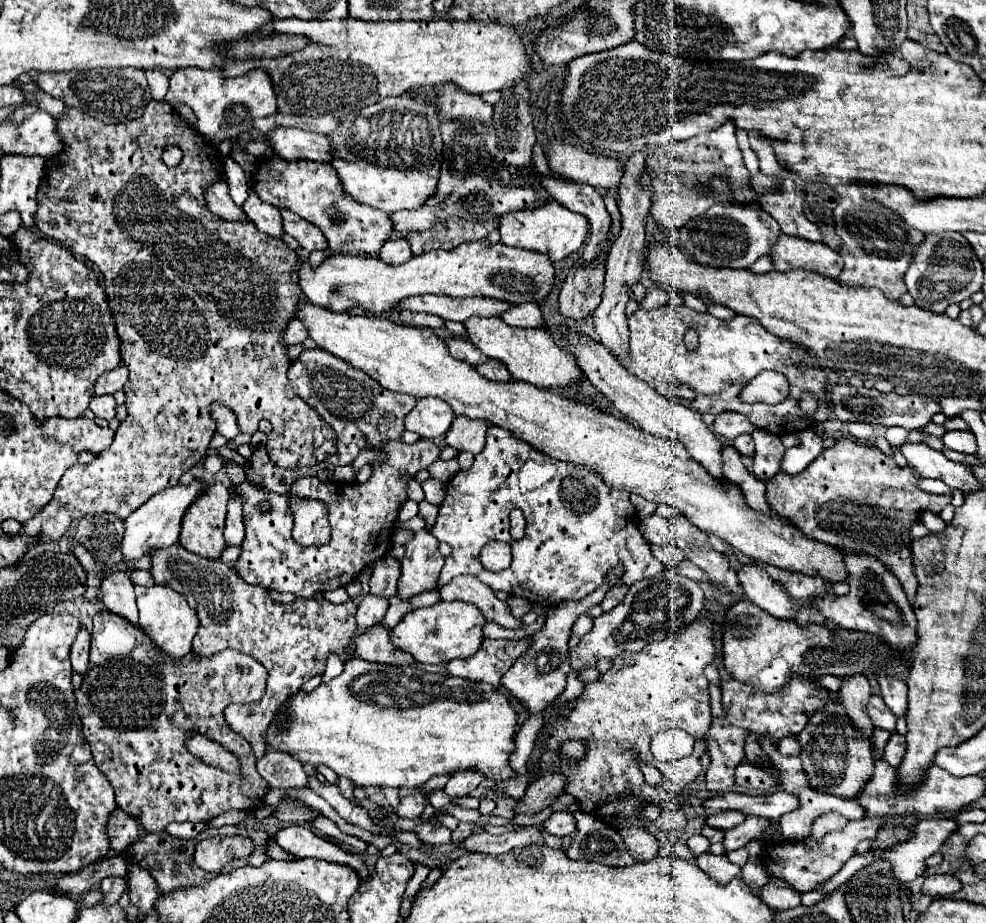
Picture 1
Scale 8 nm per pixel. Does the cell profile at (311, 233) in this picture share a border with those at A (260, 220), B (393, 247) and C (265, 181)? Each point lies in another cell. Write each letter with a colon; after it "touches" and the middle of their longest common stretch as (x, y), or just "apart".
A: touches (282, 220)
B: apart
C: touches (311, 223)

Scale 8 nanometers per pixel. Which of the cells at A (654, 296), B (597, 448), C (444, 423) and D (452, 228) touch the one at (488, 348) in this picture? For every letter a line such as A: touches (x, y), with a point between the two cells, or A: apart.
A: apart
B: touches (531, 383)
C: apart
D: apart

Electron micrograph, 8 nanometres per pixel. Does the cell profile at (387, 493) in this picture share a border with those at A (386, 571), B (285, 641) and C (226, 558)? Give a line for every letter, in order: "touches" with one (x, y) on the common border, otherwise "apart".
A: touches (380, 559)
B: touches (250, 583)
C: touches (237, 558)

